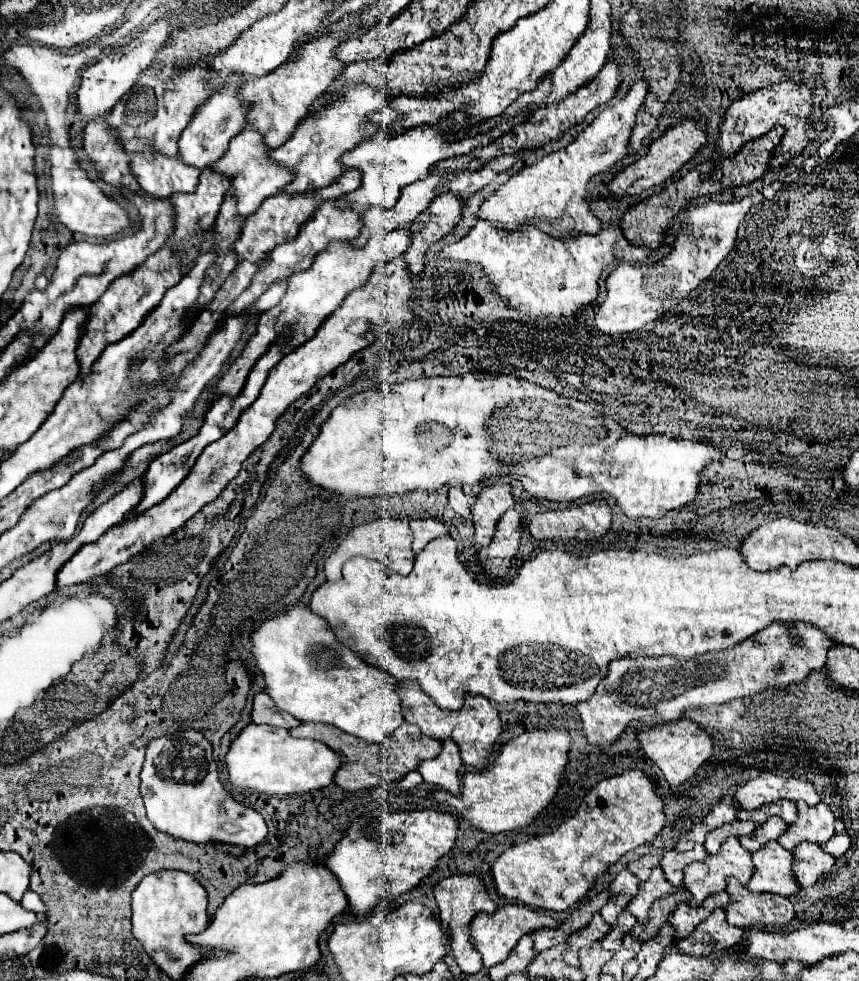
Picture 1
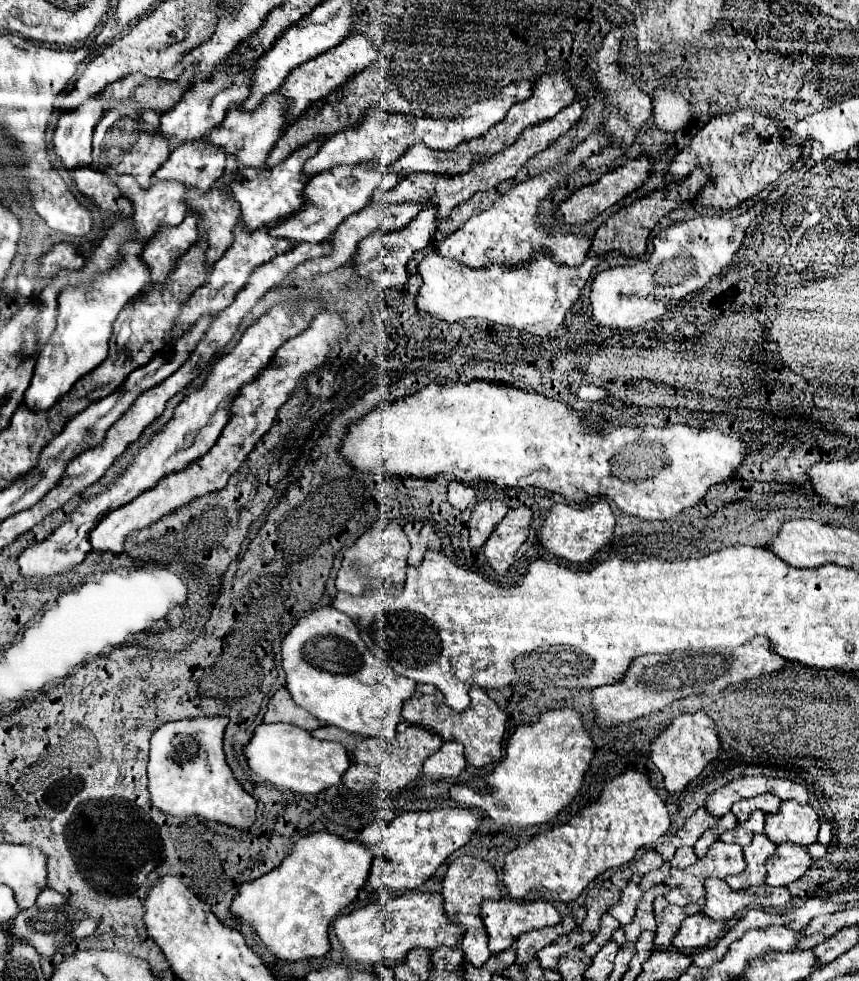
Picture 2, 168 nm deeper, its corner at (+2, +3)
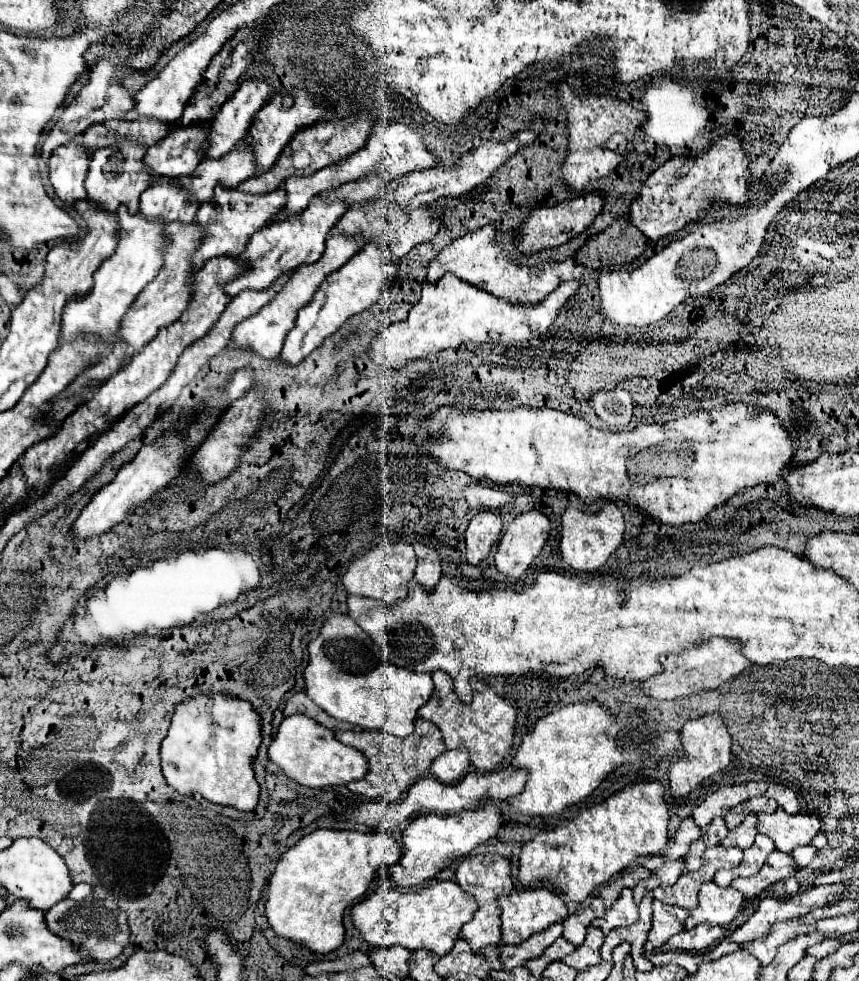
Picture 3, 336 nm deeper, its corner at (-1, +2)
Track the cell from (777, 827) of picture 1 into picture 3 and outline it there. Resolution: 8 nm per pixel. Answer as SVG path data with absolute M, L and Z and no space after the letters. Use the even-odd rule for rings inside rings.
M754 813L746 815L746 819L740 823L740 827L732 829L728 833L726 841L722 841L722 845L734 845L734 847L740 847L740 849L748 849L754 843L754 837L758 833L756 825L758 825L756 815Z

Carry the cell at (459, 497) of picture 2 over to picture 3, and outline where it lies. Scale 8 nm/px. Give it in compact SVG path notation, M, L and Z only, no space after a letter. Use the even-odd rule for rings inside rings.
M472 485L466 489L466 501L474 509L496 509L496 507L504 507L506 503L512 503L514 495L494 487Z

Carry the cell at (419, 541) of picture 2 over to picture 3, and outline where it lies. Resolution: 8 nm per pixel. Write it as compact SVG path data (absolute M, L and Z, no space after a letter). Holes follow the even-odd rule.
M416 543L414 545L416 549L416 571L414 571L414 579L424 585L426 589L432 589L438 579L440 579L440 557L438 557L438 551L424 545L424 543Z

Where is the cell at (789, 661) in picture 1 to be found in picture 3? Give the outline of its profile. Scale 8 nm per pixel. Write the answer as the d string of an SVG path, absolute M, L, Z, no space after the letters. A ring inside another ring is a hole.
M718 641L712 643L712 649L706 647L708 651L702 653L694 653L694 655L686 655L686 657L664 657L662 665L664 671L652 679L642 681L640 691L648 697L666 697L666 699L656 699L656 701L676 701L682 697L690 697L696 695L700 691L710 691L710 689L718 689L724 681L730 681L730 677L738 675L740 671L746 671L750 667L754 667L752 661L748 661L742 653L742 645L738 641Z

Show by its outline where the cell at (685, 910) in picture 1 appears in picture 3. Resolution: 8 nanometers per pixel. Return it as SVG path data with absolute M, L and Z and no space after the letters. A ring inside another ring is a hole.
M654 901L654 917L652 917L652 929L648 935L648 941L644 945L646 953L652 949L662 947L672 935L680 933L684 929L684 923L688 919L690 911L676 907L676 905L666 905L662 901Z

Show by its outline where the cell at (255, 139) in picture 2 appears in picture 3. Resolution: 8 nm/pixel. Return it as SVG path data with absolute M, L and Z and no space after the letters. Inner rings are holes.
M240 141L234 149L222 159L202 159L198 169L190 177L182 177L180 185L192 191L194 201L212 201L216 181L226 187L236 187L242 181L254 177L258 173L258 165L254 165L254 155L250 153L250 145Z

